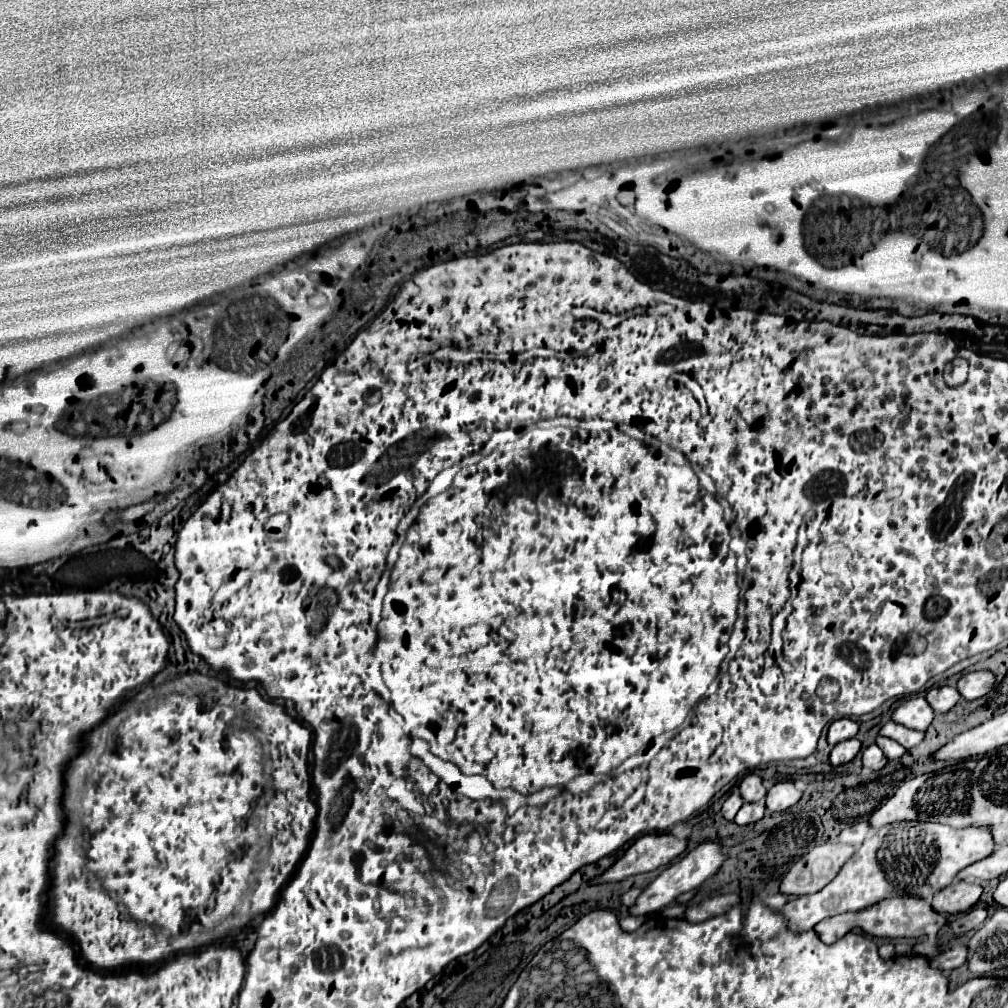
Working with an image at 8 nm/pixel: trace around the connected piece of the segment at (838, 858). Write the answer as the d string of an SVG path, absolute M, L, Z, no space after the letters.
M823 844L815 846L809 854L793 864L781 882L783 894L813 894L827 886L841 870L841 866L855 854L849 844Z

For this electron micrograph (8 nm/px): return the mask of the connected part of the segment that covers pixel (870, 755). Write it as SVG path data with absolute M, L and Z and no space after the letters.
M871 744L871 746L867 746L867 748L863 750L863 768L865 768L865 770L877 772L877 770L881 770L885 764L887 764L887 758L885 758L885 754L879 750L877 744Z

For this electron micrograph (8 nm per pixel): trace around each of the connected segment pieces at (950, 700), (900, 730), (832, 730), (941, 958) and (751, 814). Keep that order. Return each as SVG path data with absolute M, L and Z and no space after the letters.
M943 686L943 688L933 688L925 694L925 700L929 702L929 706L935 710L935 712L949 712L957 700L959 700L959 692L955 688L949 688L949 686Z
M887 722L887 724L883 724L881 726L881 730L879 730L879 736L885 736L885 738L891 738L891 740L895 740L895 742L899 742L903 748L913 748L913 746L917 746L919 742L921 742L921 738L923 738L923 732L915 732L915 730L909 730L909 728L905 728L905 726L901 726L901 724L895 724L895 722Z
M841 718L841 720L835 720L831 726L829 726L829 732L827 732L827 742L829 746L833 748L837 742L841 740L849 740L857 734L859 730L859 724L855 720L849 720L849 718Z
M957 944L957 946L941 952L939 956L931 958L929 964L931 964L931 968L951 972L953 968L959 968L961 964L965 964L965 960L967 960L967 948L963 944Z
M745 802L739 810L739 814L735 816L735 822L745 826L745 824L751 824L759 818L763 818L765 814L765 802Z

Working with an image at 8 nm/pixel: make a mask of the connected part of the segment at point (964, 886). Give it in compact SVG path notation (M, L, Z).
M955 882L933 896L933 910L943 914L959 914L971 910L981 896L983 888L979 884Z

